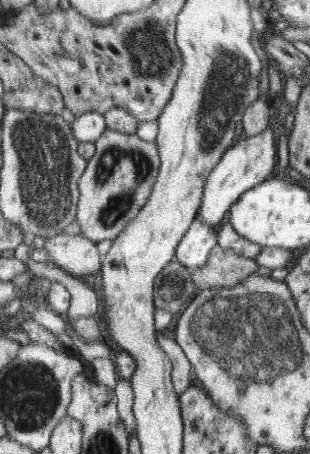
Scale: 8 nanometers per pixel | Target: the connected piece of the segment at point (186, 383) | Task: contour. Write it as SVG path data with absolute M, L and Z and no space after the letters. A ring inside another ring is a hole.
M157 331L158 344L172 361L173 384L178 394L182 394L191 385L193 368L185 351L177 341L167 338L162 331Z

